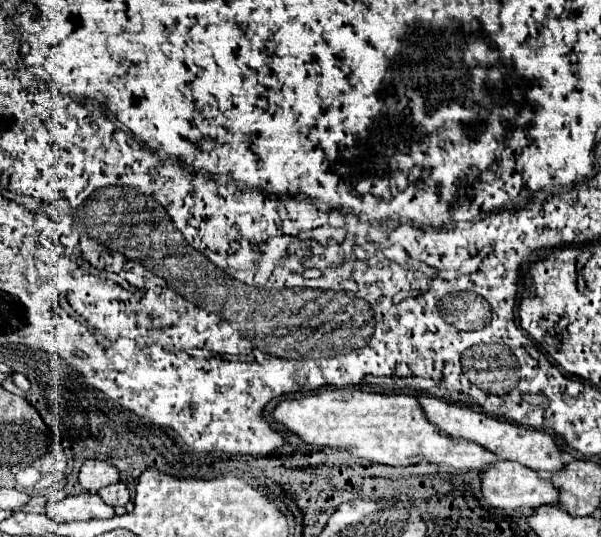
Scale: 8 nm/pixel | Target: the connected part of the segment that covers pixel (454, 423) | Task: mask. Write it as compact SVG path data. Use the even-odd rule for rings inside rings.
M419 397L419 401L421 401L423 411L429 417L429 421L433 425L437 425L439 429L443 429L447 435L471 439L501 459L517 461L533 471L549 471L549 473L561 471L567 465L561 459L561 447L557 445L555 435L551 435L545 429L527 429L527 427L515 425L515 423L509 423L503 419L493 419L487 413L479 413L479 411L473 411L465 405L455 405L451 401L437 399L437 397Z

